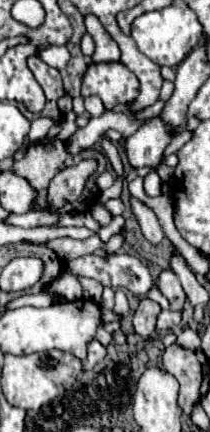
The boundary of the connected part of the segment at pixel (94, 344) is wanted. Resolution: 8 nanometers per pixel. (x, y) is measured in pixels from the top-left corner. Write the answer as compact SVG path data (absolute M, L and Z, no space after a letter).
M91 341L91 343L89 343L89 355L87 355L87 359L85 359L83 371L93 369L93 365L99 363L103 357L105 357L105 347L103 347L99 341Z

